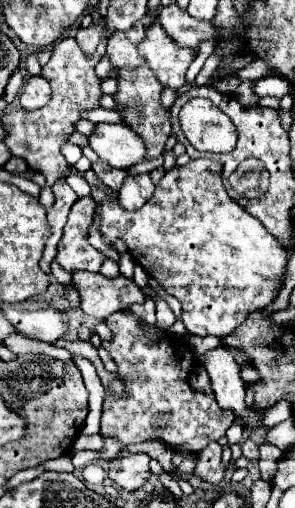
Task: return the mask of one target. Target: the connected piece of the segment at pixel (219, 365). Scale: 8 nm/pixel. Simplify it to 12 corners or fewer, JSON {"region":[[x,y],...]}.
{"region":[[220,346],[206,352],[206,372],[216,402],[232,410],[248,432],[262,412],[244,402],[240,366]]}

